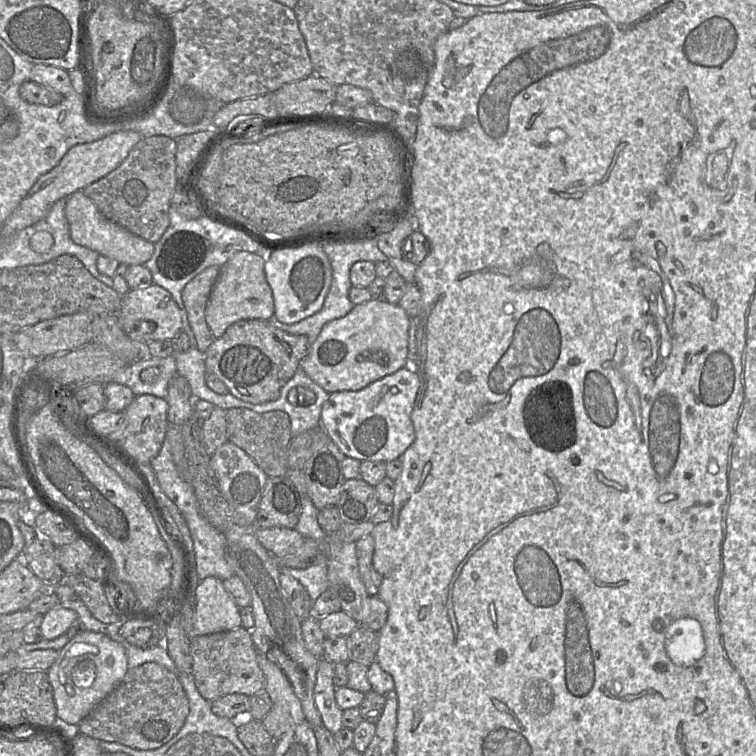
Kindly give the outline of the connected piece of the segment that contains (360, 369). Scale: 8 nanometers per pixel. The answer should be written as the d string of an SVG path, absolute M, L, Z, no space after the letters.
M371 298L365 303L354 305L345 316L327 322L310 346L307 355L300 361L300 368L328 393L344 390L358 391L406 366L409 325L410 316L399 304Z

